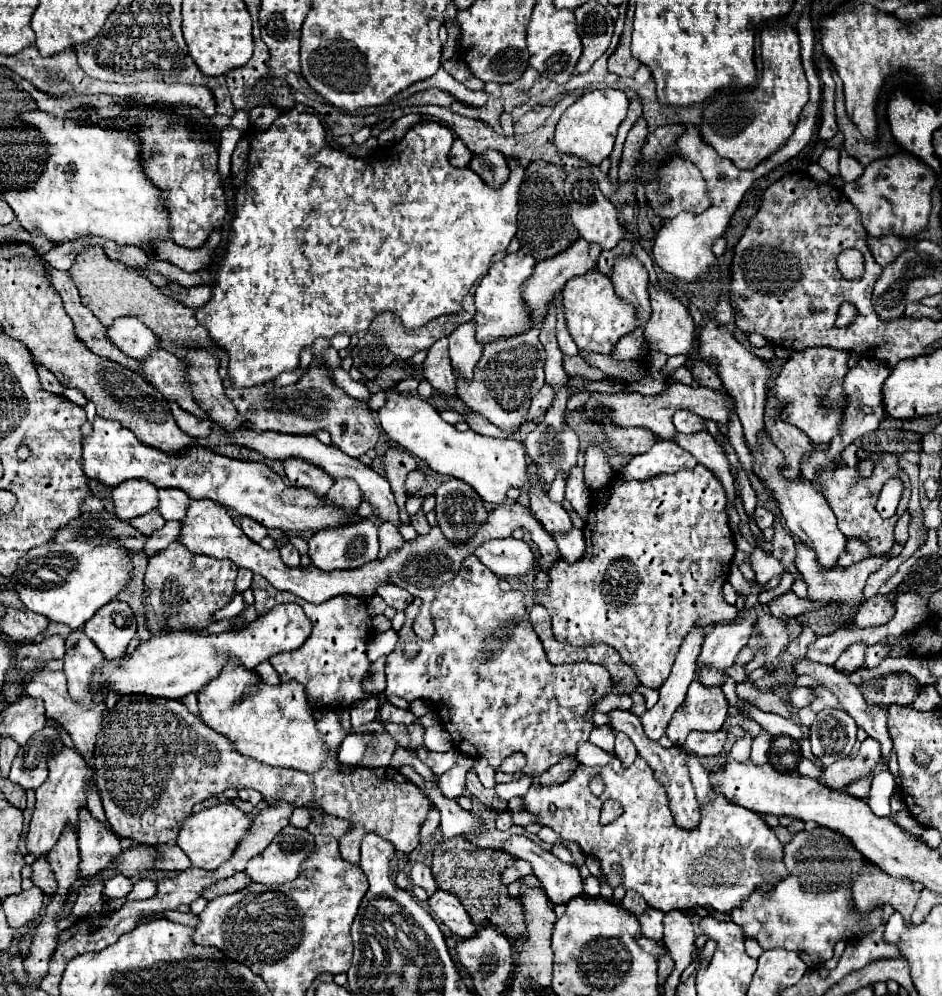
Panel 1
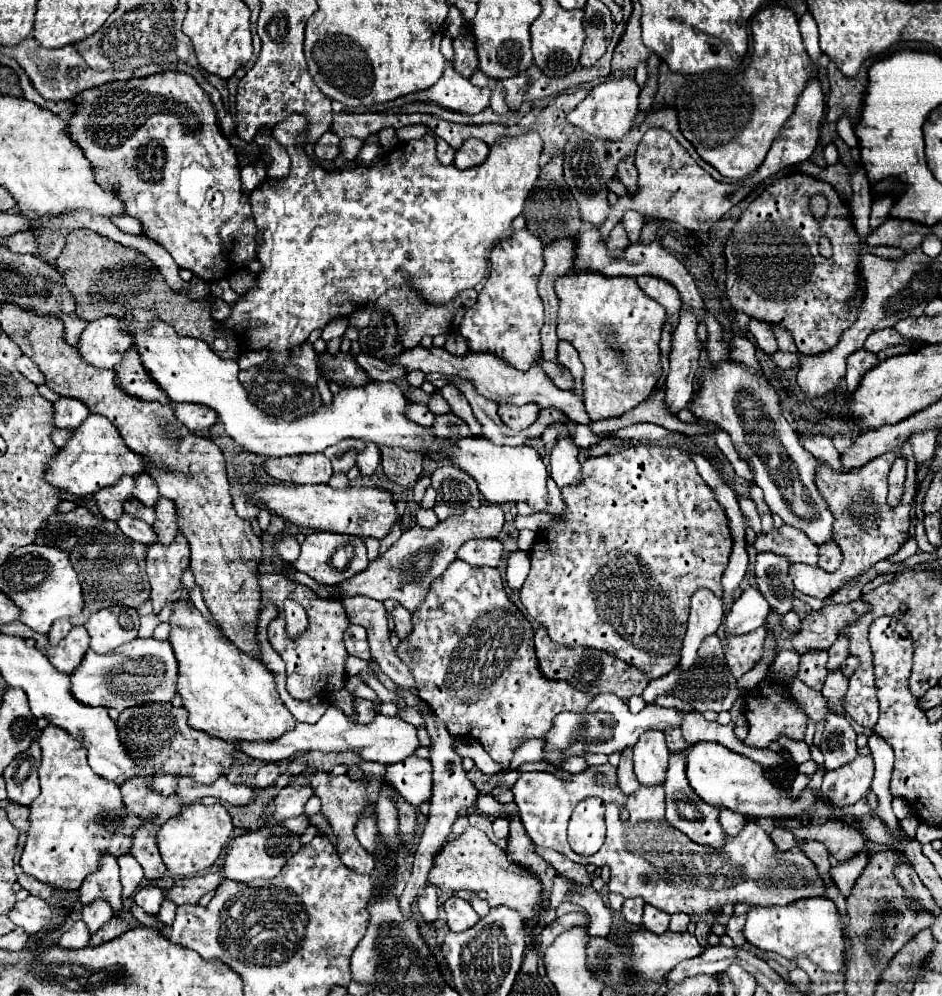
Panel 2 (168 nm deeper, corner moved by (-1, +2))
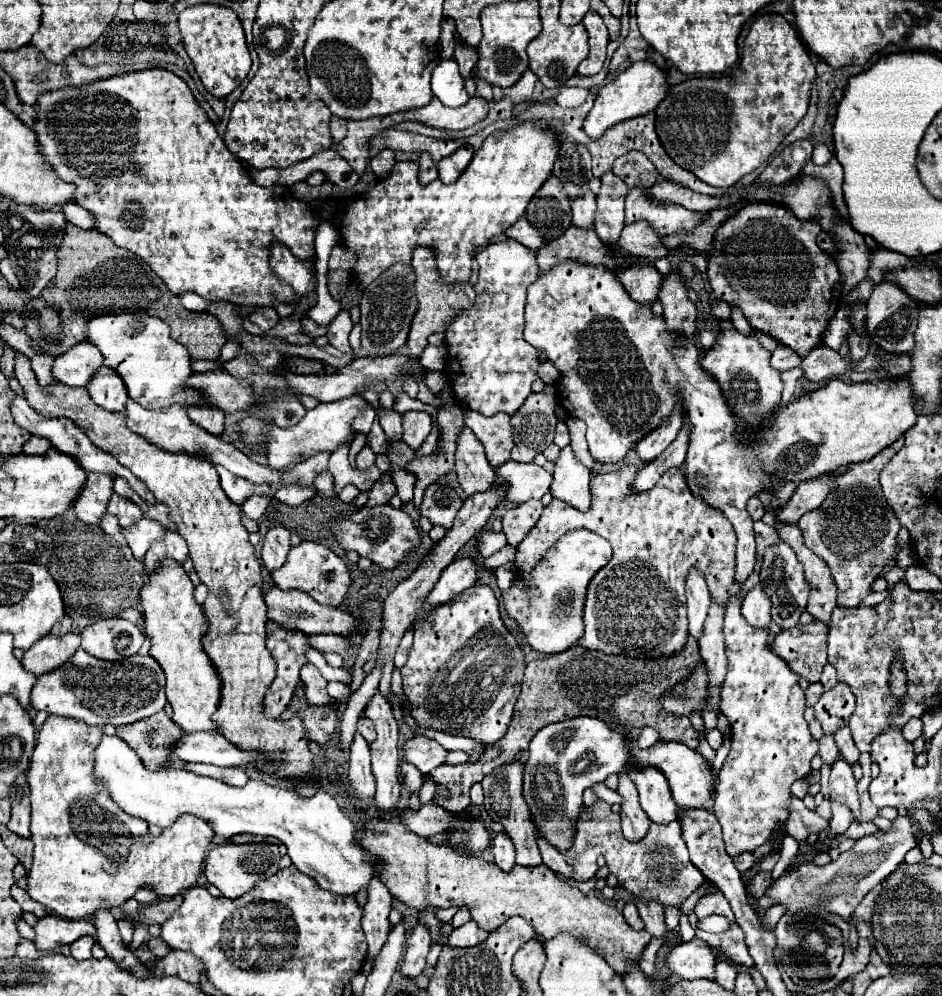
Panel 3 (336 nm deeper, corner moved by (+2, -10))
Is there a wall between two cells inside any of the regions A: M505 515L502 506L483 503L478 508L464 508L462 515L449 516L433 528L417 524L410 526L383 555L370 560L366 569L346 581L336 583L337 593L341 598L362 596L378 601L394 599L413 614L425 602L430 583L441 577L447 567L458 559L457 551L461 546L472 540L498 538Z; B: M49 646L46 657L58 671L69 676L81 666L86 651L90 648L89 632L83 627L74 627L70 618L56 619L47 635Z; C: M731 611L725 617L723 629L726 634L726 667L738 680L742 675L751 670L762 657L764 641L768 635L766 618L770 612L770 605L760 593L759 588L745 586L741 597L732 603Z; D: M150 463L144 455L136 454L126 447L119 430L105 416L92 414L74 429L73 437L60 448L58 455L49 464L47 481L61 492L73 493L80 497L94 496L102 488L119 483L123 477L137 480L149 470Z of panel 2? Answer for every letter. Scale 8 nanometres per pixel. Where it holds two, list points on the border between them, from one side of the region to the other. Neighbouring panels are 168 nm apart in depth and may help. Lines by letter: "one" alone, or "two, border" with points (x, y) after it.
A: one
B: two, border (73, 626), (58, 644), (49, 645)
C: two, border (765, 625), (741, 634), (726, 634)
D: one

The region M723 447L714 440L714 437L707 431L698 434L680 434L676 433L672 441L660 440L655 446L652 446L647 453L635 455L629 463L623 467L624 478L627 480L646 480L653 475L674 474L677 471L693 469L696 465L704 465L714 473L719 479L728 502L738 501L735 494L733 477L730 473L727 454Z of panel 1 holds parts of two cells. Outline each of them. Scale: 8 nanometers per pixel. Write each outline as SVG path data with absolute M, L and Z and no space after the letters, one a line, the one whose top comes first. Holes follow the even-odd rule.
M707 431L698 434L676 433L672 437L672 441L677 443L682 449L685 449L685 451L691 453L700 465L704 465L704 467L707 467L714 473L717 479L719 479L724 492L726 492L728 502L738 501L727 454L710 433Z
M658 441L647 453L635 455L623 467L627 480L646 480L653 475L674 474L699 465L696 458L673 441Z

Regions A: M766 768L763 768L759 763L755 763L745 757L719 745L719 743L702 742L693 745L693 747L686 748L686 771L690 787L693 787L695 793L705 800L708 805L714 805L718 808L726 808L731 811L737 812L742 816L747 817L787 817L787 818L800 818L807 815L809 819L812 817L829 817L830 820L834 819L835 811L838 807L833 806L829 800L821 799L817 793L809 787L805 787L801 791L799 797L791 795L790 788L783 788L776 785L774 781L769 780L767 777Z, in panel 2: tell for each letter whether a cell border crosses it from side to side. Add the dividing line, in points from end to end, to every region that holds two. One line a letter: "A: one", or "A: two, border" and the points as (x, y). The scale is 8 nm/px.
A: one

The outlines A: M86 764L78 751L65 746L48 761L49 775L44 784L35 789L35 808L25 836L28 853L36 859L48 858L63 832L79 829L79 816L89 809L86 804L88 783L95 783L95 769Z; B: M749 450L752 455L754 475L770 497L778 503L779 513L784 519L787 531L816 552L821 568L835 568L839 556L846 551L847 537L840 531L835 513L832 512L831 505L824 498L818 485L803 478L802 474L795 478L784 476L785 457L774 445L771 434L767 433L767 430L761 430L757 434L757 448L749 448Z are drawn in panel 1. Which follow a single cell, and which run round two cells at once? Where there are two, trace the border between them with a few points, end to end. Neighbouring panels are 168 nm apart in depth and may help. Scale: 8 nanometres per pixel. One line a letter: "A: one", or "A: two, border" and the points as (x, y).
A: one
B: one

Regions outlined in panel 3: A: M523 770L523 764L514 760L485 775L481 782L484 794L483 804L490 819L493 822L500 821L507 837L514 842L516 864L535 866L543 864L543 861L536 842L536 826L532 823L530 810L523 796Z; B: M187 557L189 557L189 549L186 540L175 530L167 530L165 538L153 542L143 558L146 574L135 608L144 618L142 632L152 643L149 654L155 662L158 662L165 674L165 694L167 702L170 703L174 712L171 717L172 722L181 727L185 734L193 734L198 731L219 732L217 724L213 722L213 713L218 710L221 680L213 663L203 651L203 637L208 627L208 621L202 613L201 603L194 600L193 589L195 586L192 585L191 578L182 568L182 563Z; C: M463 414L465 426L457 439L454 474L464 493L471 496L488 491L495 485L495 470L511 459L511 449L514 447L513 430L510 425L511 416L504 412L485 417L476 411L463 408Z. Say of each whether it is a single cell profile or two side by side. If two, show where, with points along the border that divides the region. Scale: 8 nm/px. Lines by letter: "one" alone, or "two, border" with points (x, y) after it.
A: one
B: two, border (181, 564), (171, 558), (163, 557), (152, 571), (146, 573)
C: two, border (464, 426), (471, 431), (483, 446), (485, 458), (494, 470)

